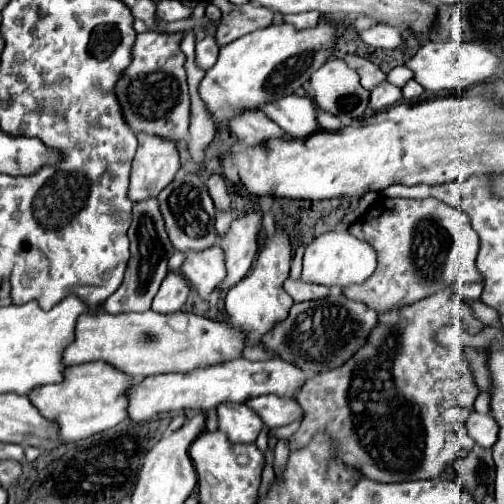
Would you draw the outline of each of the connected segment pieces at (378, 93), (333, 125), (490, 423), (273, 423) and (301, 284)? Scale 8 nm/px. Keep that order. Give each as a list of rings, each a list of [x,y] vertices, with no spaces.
[[[388,80],[380,82],[372,94],[370,94],[370,108],[372,110],[386,110],[388,106],[396,104],[396,100],[402,98],[402,88],[390,84]]]
[[[318,112],[318,122],[322,126],[322,130],[340,130],[342,128],[342,122],[340,118],[328,114],[328,112]]]
[[[472,412],[466,426],[468,426],[468,434],[474,438],[476,444],[480,444],[482,448],[494,446],[498,438],[498,424],[494,422],[494,418],[490,418],[490,414]]]
[[[276,394],[258,396],[246,404],[260,414],[260,418],[266,422],[268,428],[286,426],[286,424],[292,424],[294,420],[304,418],[304,412],[296,400],[286,400],[286,398],[280,398]]]
[[[288,278],[284,282],[284,290],[292,296],[294,302],[316,300],[316,298],[324,298],[328,294],[328,288],[322,284],[308,284],[304,280],[292,280],[292,278]]]

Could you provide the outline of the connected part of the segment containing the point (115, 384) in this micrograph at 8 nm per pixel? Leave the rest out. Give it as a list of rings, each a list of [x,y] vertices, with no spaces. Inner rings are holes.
[[[88,362],[64,370],[64,382],[46,384],[30,392],[30,400],[44,418],[60,424],[62,442],[78,442],[92,434],[114,428],[128,418],[128,390],[134,378],[110,366],[108,362]]]

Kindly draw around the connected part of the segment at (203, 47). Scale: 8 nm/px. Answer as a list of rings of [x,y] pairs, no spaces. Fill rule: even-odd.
[[[212,36],[200,40],[200,42],[196,44],[196,66],[198,66],[200,70],[212,68],[214,62],[216,62],[216,58],[218,58],[218,50],[220,50],[220,48],[218,48],[218,44],[214,42]]]

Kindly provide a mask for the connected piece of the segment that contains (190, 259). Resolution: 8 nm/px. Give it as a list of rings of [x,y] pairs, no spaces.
[[[210,246],[206,250],[188,250],[186,260],[180,266],[180,272],[190,280],[190,284],[198,290],[198,294],[208,300],[214,292],[218,282],[226,276],[224,270],[224,254],[220,246]]]

